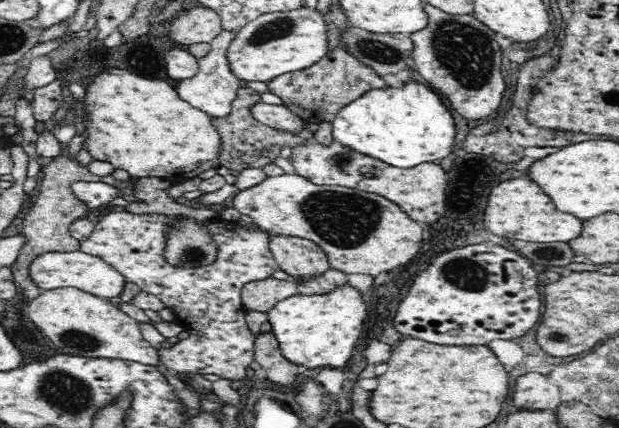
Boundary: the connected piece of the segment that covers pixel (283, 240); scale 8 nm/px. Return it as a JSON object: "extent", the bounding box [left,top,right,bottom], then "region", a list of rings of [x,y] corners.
{"extent":[270,235,329,278],"region":[[[270,235],[270,249],[279,265],[293,278],[320,275],[329,270],[327,253],[311,241],[298,235]]]}

